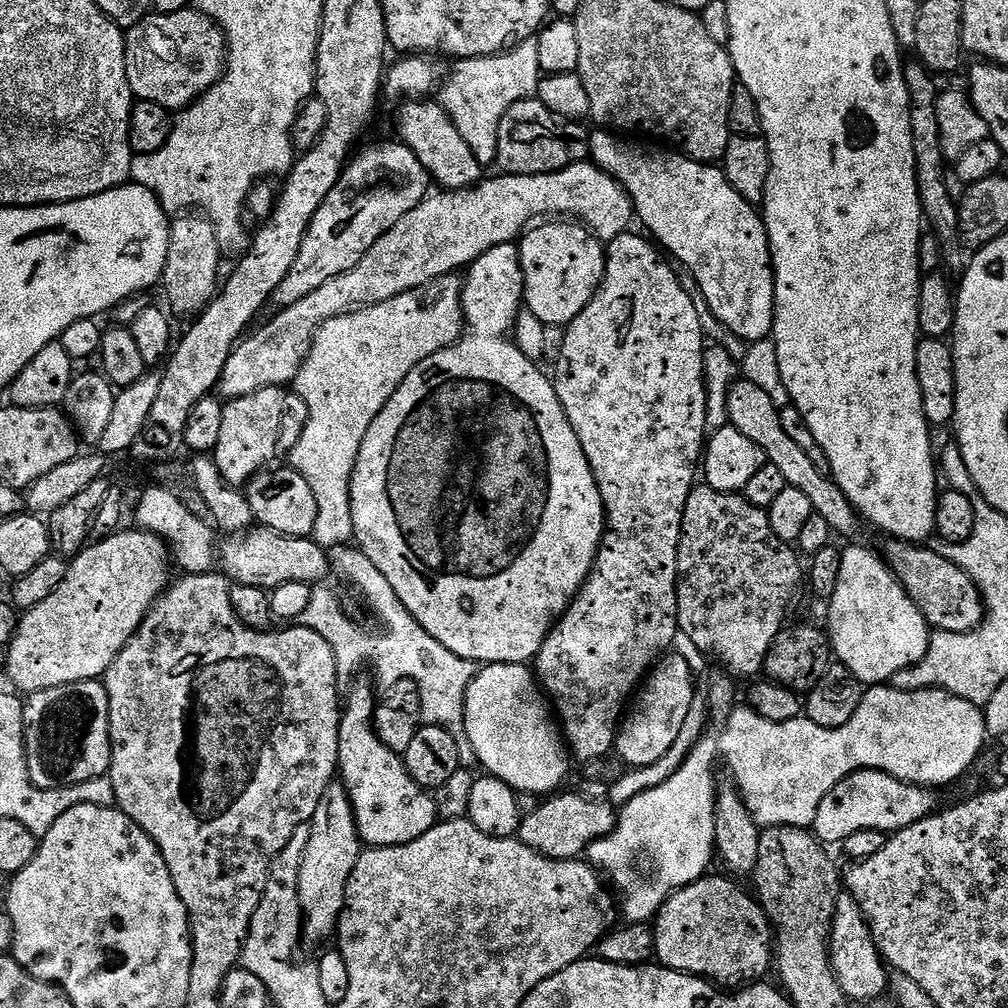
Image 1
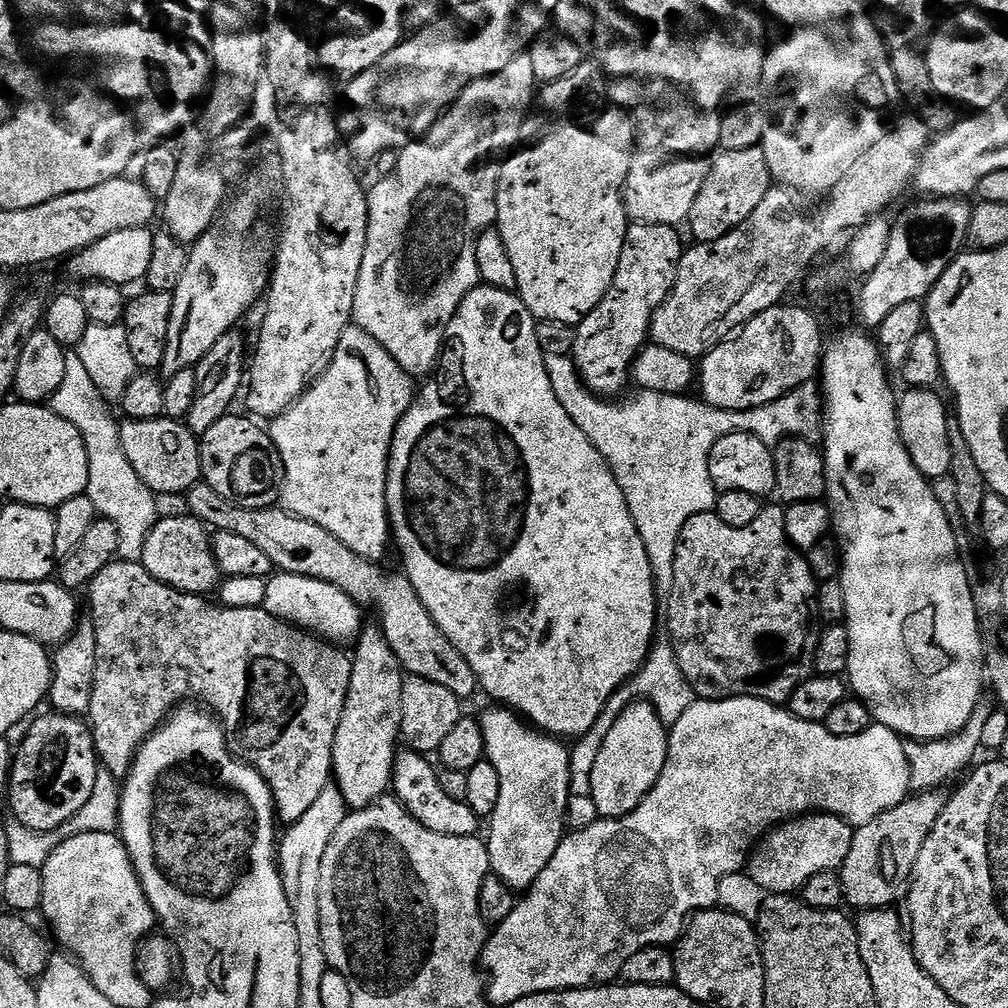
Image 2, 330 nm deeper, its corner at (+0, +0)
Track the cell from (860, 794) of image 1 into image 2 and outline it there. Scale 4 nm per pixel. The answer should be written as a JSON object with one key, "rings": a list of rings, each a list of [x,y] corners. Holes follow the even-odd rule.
{"rings":[[[809,814],[798,816],[779,828],[773,828],[756,845],[747,865],[746,875],[758,882],[767,894],[796,894],[814,874],[839,869],[850,854],[853,825],[841,816]]]}

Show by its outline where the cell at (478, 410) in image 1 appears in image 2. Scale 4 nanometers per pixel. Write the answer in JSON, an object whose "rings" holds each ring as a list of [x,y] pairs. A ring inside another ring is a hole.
{"rings":[[[481,286],[470,290],[466,294],[462,306],[458,306],[458,310],[454,314],[454,318],[444,335],[446,343],[434,369],[434,375],[427,381],[429,384],[421,392],[419,389],[415,393],[412,405],[408,407],[406,414],[400,419],[396,427],[396,433],[392,439],[392,449],[388,455],[386,506],[388,507],[390,536],[394,541],[394,548],[400,551],[401,562],[404,563],[404,568],[402,568],[403,575],[408,577],[408,581],[414,586],[414,590],[418,590],[418,598],[422,598],[426,610],[432,615],[434,622],[442,630],[442,634],[446,634],[446,638],[450,638],[450,642],[463,654],[466,662],[470,662],[470,666],[476,675],[476,683],[482,689],[482,692],[485,692],[488,696],[493,696],[496,699],[493,701],[497,705],[510,708],[513,712],[526,718],[527,723],[531,724],[533,728],[540,729],[541,732],[547,732],[548,735],[557,738],[569,738],[568,736],[579,738],[585,736],[591,730],[594,722],[598,722],[598,714],[602,714],[602,710],[606,706],[608,699],[627,680],[631,680],[644,664],[644,660],[648,656],[648,651],[653,646],[654,637],[657,635],[655,632],[656,603],[658,603],[658,597],[656,594],[656,579],[652,577],[650,558],[646,558],[646,546],[642,542],[642,534],[638,534],[638,526],[634,526],[634,518],[630,514],[630,506],[626,506],[626,498],[622,494],[622,490],[618,486],[614,474],[609,470],[608,463],[604,461],[602,454],[598,454],[598,450],[592,445],[590,438],[586,438],[586,434],[582,434],[582,430],[578,430],[578,426],[574,426],[574,418],[570,418],[570,414],[566,414],[566,410],[562,410],[562,402],[558,402],[558,397],[554,394],[554,386],[550,386],[550,374],[546,374],[544,351],[538,346],[536,321],[536,317],[530,314],[530,310],[520,300],[516,292],[507,292],[506,290]]]}

